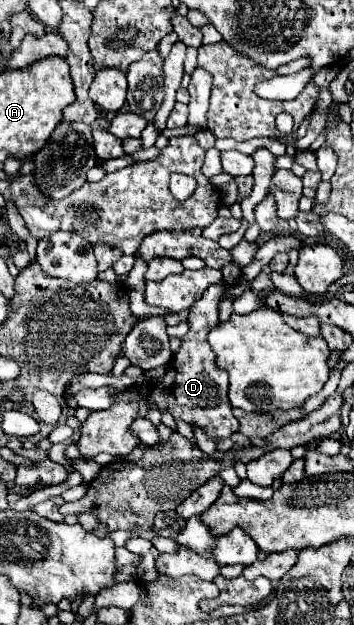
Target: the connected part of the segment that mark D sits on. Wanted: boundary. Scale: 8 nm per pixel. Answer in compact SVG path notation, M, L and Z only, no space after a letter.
M223 281L207 287L203 297L197 303L193 303L189 317L187 317L189 331L187 331L187 335L181 337L181 347L175 353L173 361L167 365L167 373L163 375L163 379L159 379L157 383L147 387L143 395L137 391L137 387L129 387L129 389L117 393L115 401L135 401L139 405L139 417L147 415L149 405L157 405L157 409L161 413L169 411L177 421L197 425L213 441L231 437L239 429L239 423L233 417L231 405L227 399L227 385L229 385L227 373L223 373L217 367L215 353L211 351L211 347L207 343L207 333L215 325L219 325L217 305L219 305L221 291L223 291Z

